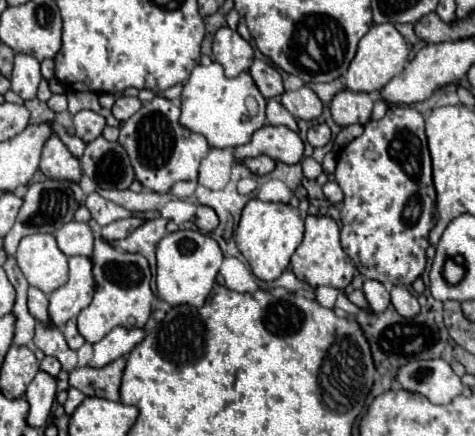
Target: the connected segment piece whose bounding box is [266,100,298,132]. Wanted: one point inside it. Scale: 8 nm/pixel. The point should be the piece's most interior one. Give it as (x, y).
(275, 114)

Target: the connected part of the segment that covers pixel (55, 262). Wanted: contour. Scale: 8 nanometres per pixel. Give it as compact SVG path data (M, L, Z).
M30 234L24 236L18 244L16 262L24 272L30 286L40 288L44 294L54 292L68 280L68 256L56 246L54 234Z

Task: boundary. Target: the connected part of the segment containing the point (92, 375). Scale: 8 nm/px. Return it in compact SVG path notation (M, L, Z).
M118 358L102 368L90 368L90 366L74 368L70 372L70 386L78 388L86 396L98 396L116 402L124 366L126 360Z

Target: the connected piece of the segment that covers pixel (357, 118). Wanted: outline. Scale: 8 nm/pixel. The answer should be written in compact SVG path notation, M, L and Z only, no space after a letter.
M344 90L332 98L330 110L338 126L350 126L356 122L364 126L372 116L372 106L374 106L374 100L370 96Z

